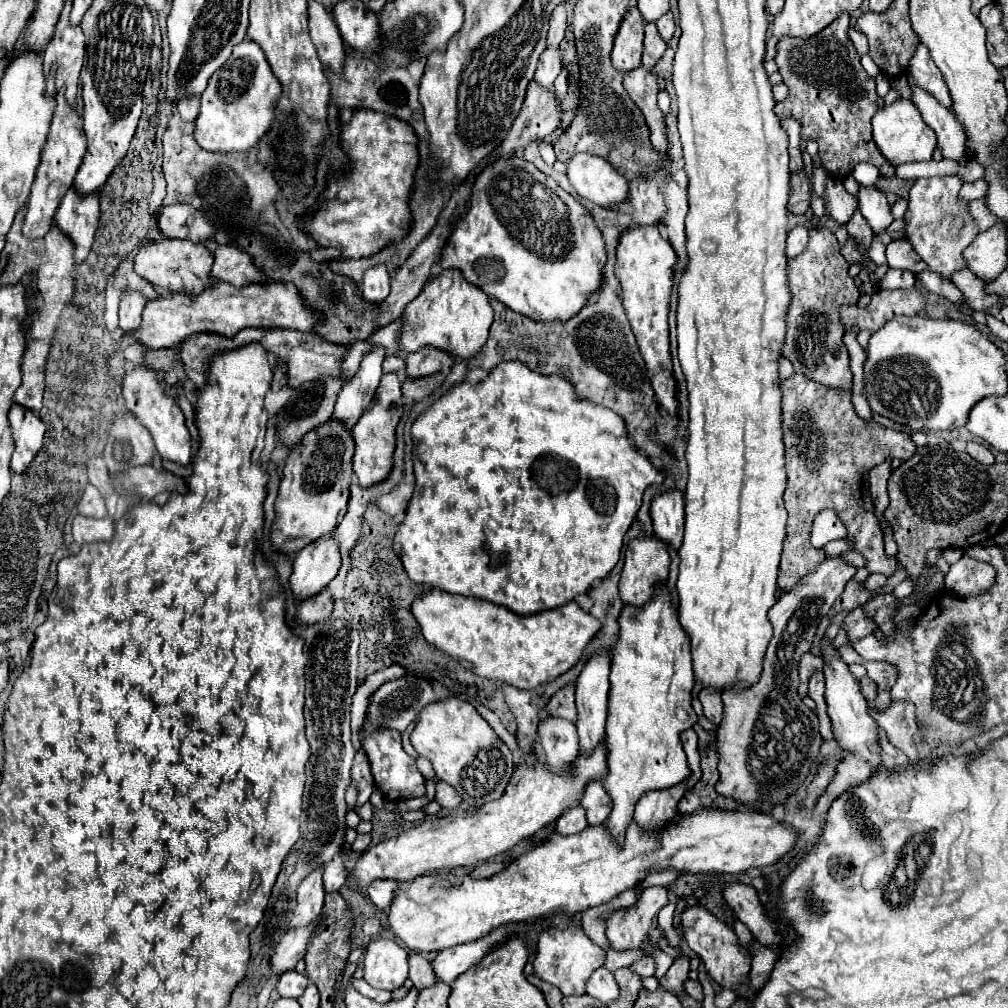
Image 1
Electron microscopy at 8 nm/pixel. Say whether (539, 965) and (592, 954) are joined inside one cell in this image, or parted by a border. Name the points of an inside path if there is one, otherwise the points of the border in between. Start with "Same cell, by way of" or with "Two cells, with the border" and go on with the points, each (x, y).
Same cell, by way of (559, 946)

